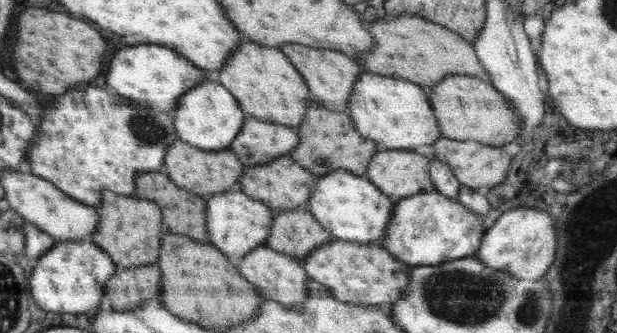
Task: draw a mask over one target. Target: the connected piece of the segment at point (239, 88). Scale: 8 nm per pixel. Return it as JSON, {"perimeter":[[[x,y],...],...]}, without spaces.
{"perimeter":[[[246,39],[240,42],[237,50],[230,54],[224,66],[214,74],[214,77],[237,99],[241,110],[247,117],[251,116],[257,120],[291,126],[296,129],[303,122],[308,109],[308,101],[312,98],[304,78],[279,48],[268,47]]]}

